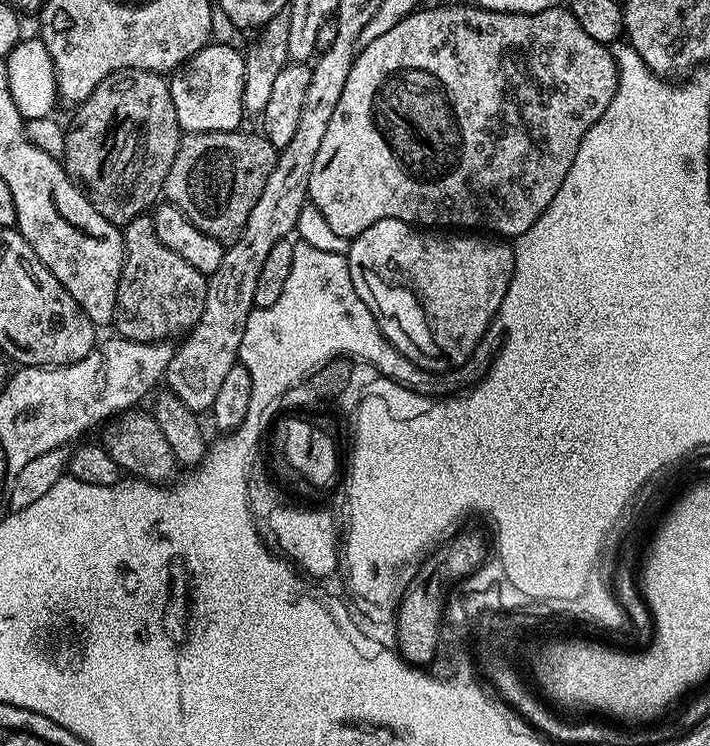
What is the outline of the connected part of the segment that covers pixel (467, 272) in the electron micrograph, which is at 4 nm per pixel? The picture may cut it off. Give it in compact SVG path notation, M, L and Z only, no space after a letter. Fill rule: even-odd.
M386 218L382 222L374 222L374 226L362 230L362 234L354 237L346 253L346 259L350 278L362 282L362 287L359 287L358 298L362 298L362 302L366 302L366 306L376 316L381 334L387 336L390 342L401 340L402 347L408 348L408 356L416 356L416 360L420 360L420 364L428 364L428 369L449 368L455 370L470 358L479 339L486 334L487 327L490 326L491 320L497 314L498 308L502 306L502 298L506 298L506 290L510 286L510 278L514 274L512 249L511 243L500 238L493 238L488 234L457 234L452 230L417 230L413 225L401 220Z

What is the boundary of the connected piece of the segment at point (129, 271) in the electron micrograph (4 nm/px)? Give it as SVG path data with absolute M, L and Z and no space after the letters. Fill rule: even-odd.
M151 215L134 217L123 225L122 231L124 265L116 291L114 328L120 331L117 333L126 340L159 344L171 341L171 336L180 338L191 332L204 313L208 277L158 242Z

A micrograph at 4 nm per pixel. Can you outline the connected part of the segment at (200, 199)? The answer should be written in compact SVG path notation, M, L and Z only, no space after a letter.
M244 131L181 135L164 183L167 203L178 206L202 234L210 234L210 238L218 238L226 246L242 234L254 202L262 198L262 186L266 186L266 178L270 178L278 155L278 150L264 135Z

